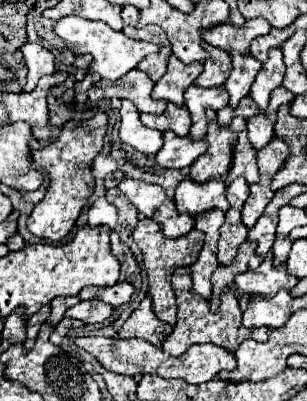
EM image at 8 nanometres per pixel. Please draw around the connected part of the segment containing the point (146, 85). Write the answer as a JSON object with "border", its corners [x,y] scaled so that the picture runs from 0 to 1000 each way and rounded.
{"border":[[[427,172],[375,207],[316,207],[303,222],[329,227],[329,237],[349,247],[420,247],[459,282],[531,282],[544,262],[537,252],[511,252],[492,242],[498,202],[453,172]]]}

